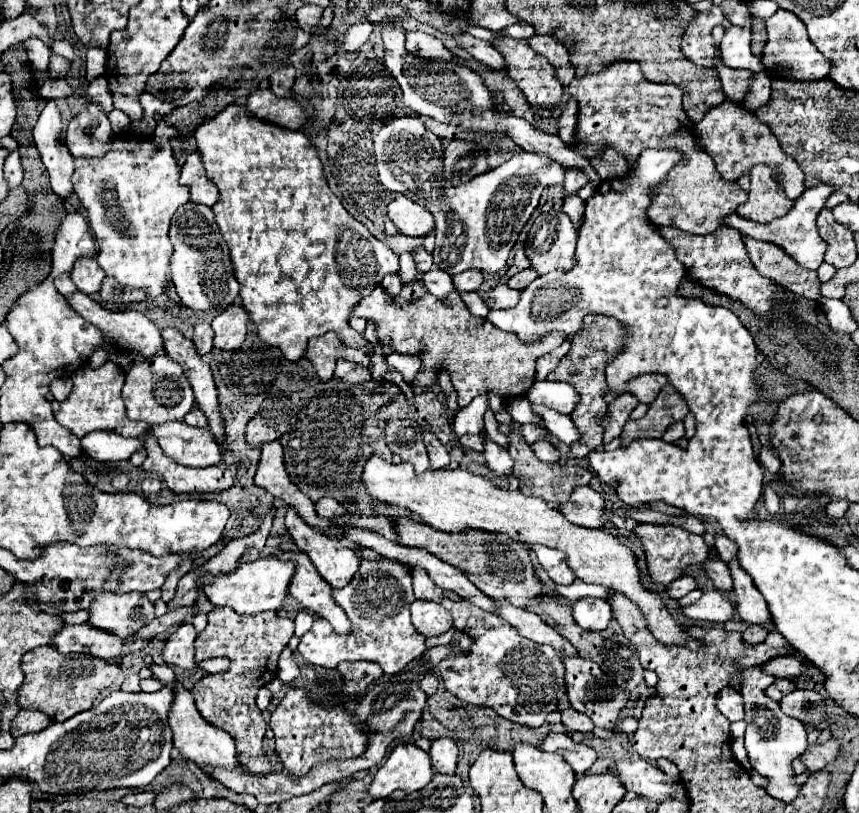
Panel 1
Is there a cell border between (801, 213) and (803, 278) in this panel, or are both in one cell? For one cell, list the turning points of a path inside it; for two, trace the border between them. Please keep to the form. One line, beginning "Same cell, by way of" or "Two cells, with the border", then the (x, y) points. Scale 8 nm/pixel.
Two cells, with the border (744, 236), (751, 236), (756, 240), (771, 242), (784, 249), (800, 266), (810, 270), (817, 270)

